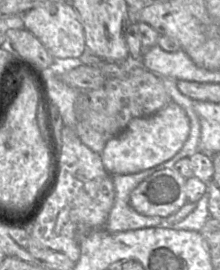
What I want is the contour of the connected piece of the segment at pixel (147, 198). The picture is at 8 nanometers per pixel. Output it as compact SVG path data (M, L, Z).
M172 169L156 171L143 180L131 193L130 204L139 214L166 218L177 212L187 203L186 179Z

